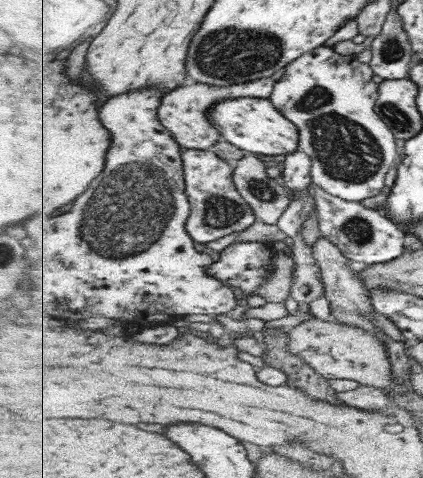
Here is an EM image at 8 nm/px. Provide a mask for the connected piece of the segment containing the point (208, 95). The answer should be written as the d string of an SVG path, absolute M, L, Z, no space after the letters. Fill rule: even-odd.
M271 77L258 79L249 83L236 84L236 86L228 86L228 88L216 88L210 84L197 82L188 86L182 86L172 90L170 94L164 95L163 102L159 108L160 122L168 128L168 131L175 137L183 149L199 149L210 150L215 147L216 142L222 140L220 132L210 124L210 120L206 118L208 108L222 100L222 98L242 98L242 96L256 96L256 98L269 99L274 92L276 80Z

